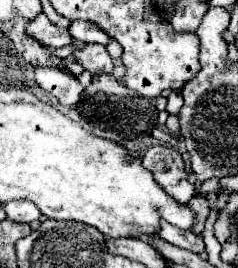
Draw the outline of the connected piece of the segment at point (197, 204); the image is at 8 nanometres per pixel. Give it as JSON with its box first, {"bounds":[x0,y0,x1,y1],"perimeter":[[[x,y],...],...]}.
{"bounds":[190,196,206,230],"perimeter":[[[194,196],[190,200],[190,206],[192,206],[192,210],[196,210],[196,228],[194,230],[198,230],[198,226],[204,224],[204,220],[206,220],[206,218],[202,218],[202,216],[206,216],[206,198]]]}

